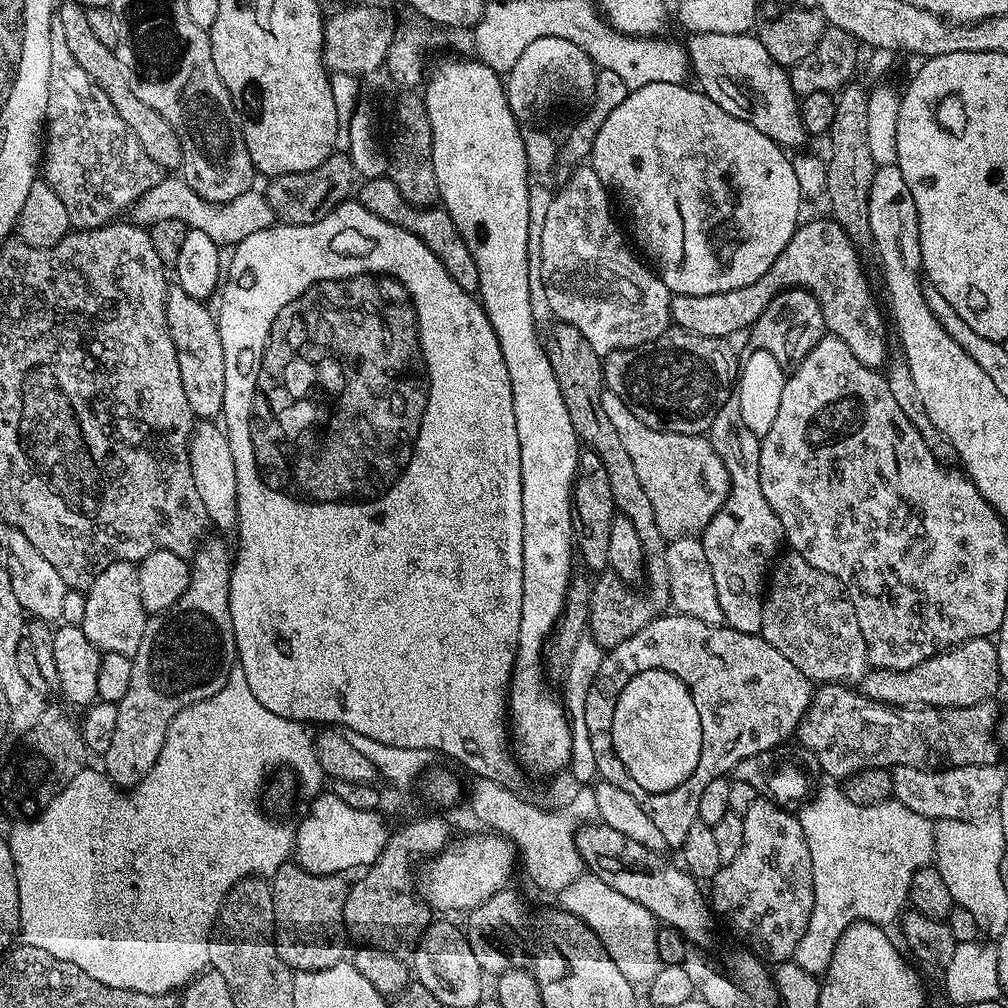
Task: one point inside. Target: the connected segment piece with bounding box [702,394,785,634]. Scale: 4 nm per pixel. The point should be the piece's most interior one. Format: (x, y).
(741, 541)

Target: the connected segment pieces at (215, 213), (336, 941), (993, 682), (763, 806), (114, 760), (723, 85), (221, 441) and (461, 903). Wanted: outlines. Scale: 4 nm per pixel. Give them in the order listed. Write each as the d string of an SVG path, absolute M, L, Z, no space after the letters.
M162 178L132 205L130 216L141 226L166 222L166 218L178 218L178 222L185 224L188 229L203 230L209 238L214 238L216 244L234 246L242 242L242 238L250 238L250 234L263 228L271 228L274 223L274 215L265 193L260 190L256 191L249 190L238 194L238 198L230 202L215 204L202 198L202 194L194 194L194 190L190 190L190 186L182 178L176 178L176 180Z
M295 862L284 864L270 878L276 919L276 949L282 962L286 962L293 973L326 970L345 959L349 941L344 931L344 903L349 885L346 880L344 884L344 880L343 875L312 874Z
M989 637L963 640L960 644L926 658L910 670L870 670L858 681L861 696L879 704L911 705L936 708L970 707L991 701L1002 687L998 650Z
M759 798L743 814L742 850L734 862L723 865L711 880L710 907L745 940L747 947L764 962L779 962L795 957L798 942L806 934L810 914L814 910L814 870L810 862L810 846L806 846L806 834L802 834L799 815L792 816L787 807L773 800Z
M205 539L197 548L196 555L191 557L192 573L190 586L186 586L186 594L178 598L170 614L149 615L146 630L142 634L142 646L138 646L135 656L130 660L132 669L128 672L124 697L116 704L118 723L114 725L114 738L110 741L110 750L106 750L102 757L104 775L121 790L137 788L150 774L150 770L154 770L173 718L182 710L186 710L186 706L218 694L218 690L226 686L233 668L237 667L234 622L230 618L233 559L233 549L228 549L226 541Z
M695 33L687 37L686 49L691 75L699 91L705 92L726 114L750 122L766 138L785 150L793 150L806 140L800 117L800 101L792 88L789 73L766 54L756 34Z
M200 420L192 429L192 437L188 439L188 457L194 474L194 486L198 486L202 506L206 506L209 525L213 529L221 528L224 532L232 532L237 527L239 512L236 497L238 474L234 474L234 453L230 450L227 431L212 420Z
M479 830L469 836L460 836L445 844L441 852L435 853L427 861L424 869L418 872L418 892L423 903L440 914L452 914L448 912L461 912L467 914L472 909L482 906L494 894L498 894L503 888L509 887L508 879L512 876L516 864L518 868L517 847L506 836L491 830Z

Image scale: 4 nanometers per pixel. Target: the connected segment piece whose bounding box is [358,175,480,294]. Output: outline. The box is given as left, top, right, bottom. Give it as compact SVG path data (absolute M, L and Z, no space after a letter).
M387 175L373 180L364 180L359 185L358 194L359 190L358 202L362 206L366 206L366 210L370 210L372 214L378 214L386 222L390 222L394 226L414 234L414 238L426 242L426 246L430 246L430 250L436 255L438 262L442 262L442 266L446 266L446 275L453 284L459 286L462 292L479 293L478 266L474 262L473 255L470 254L470 246L466 246L462 234L458 234L458 226L454 226L454 218L450 218L450 214L445 208L442 206L431 208L414 206L402 196L398 186L394 186L394 182L389 180Z

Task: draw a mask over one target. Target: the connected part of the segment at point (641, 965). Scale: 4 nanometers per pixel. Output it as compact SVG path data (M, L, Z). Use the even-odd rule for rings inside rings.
M583 874L572 884L558 893L559 907L565 912L574 914L586 926L598 934L602 946L614 958L614 966L626 974L633 986L647 986L658 974L661 962L658 956L658 921L656 917L634 900L626 898L626 894L618 894L614 886L606 886L602 878L591 874Z

